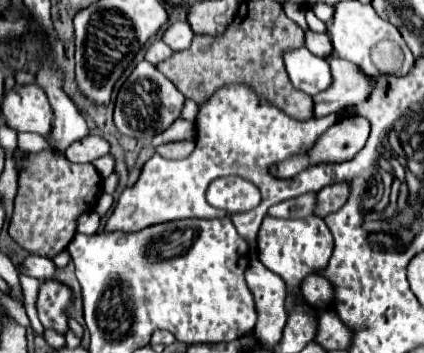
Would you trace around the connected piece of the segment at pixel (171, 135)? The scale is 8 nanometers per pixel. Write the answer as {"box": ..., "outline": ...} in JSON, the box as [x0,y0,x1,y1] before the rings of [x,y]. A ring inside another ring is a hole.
{"box":[153,119,195,145],"outline":[[[177,119],[167,131],[159,133],[153,137],[153,145],[165,145],[165,143],[173,143],[173,141],[181,141],[181,139],[195,139],[195,123],[193,121],[185,121],[185,119]]]}

